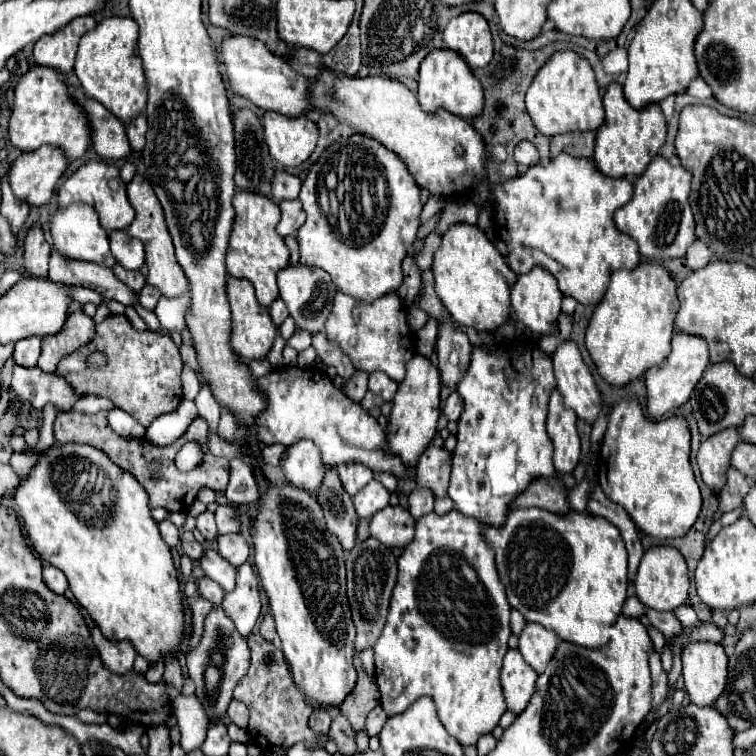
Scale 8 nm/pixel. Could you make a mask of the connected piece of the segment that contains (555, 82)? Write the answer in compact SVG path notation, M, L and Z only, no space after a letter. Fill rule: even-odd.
M560 50L552 54L538 70L526 92L526 110L534 126L546 136L558 136L574 130L596 130L604 122L604 106L590 62L574 50Z

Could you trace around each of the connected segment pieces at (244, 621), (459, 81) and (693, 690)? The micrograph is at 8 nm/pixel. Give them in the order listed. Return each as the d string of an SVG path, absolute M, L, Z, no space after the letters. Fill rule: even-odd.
M242 564L236 570L236 588L224 596L222 608L226 610L226 614L230 614L230 620L246 638L260 616L258 578L250 564Z
M438 48L432 50L420 64L420 74L418 74L418 92L416 98L426 112L434 112L436 108L444 108L450 114L456 114L464 120L470 120L482 112L484 96L482 96L482 86L474 78L470 66L464 62L460 54L454 54L452 50Z
M690 642L682 650L684 686L698 706L712 706L722 694L728 678L728 656L722 644Z

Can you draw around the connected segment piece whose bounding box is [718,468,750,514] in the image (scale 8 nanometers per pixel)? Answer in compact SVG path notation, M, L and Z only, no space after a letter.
M730 468L728 470L728 476L726 476L726 484L724 488L720 490L720 512L732 512L736 510L740 504L742 504L742 498L746 496L748 492L748 480L746 476L742 476L738 470Z

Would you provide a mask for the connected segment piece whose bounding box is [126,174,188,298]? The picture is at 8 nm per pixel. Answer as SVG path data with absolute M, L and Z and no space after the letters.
M136 174L134 180L128 184L128 200L136 210L136 220L128 226L128 234L142 240L144 250L146 250L146 266L148 266L148 276L146 276L146 284L154 286L156 290L162 292L164 298L176 298L182 296L184 292L188 292L188 280L184 270L180 268L176 256L174 256L174 246L172 246L172 238L168 234L166 222L164 222L164 212L162 206L150 186L150 182Z

